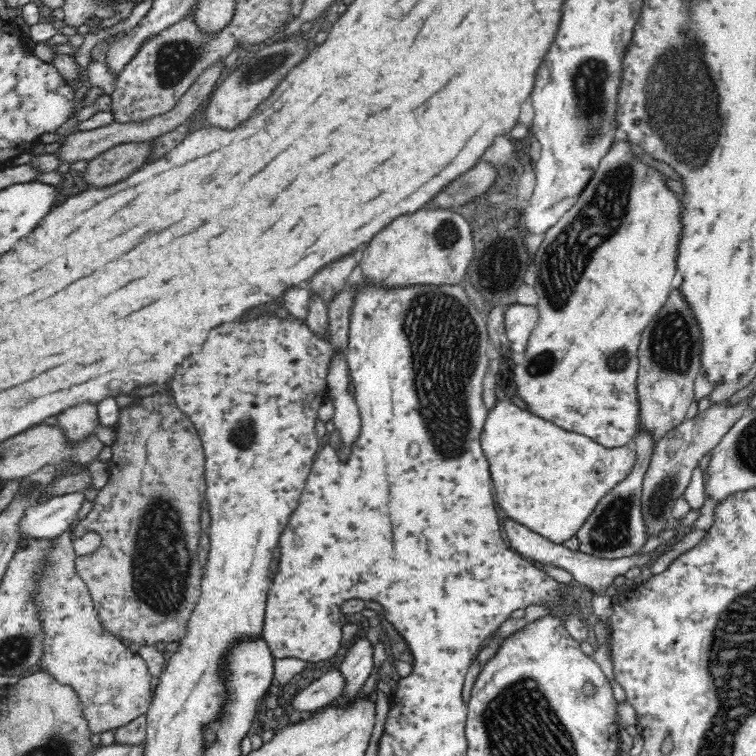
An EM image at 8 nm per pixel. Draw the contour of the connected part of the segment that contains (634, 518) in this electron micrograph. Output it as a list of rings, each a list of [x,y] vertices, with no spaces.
[[[640,433],[632,440],[636,454],[634,466],[630,474],[619,481],[618,484],[607,495],[604,495],[596,505],[593,513],[586,519],[586,522],[577,532],[580,544],[579,551],[595,558],[614,559],[630,557],[640,553],[643,545],[649,540],[644,531],[644,519],[641,513],[641,494],[643,478],[648,470],[652,456],[652,435]]]

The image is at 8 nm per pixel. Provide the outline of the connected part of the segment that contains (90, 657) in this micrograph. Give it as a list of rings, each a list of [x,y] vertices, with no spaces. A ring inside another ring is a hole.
[[[67,530],[63,532],[62,535],[58,535],[56,539],[51,540],[53,542],[53,546],[49,549],[51,552],[43,559],[43,570],[37,573],[37,584],[34,585],[32,595],[33,602],[35,602],[37,609],[37,616],[39,616],[38,619],[40,619],[40,627],[42,627],[42,633],[44,633],[44,640],[42,640],[42,656],[40,656],[40,660],[36,662],[36,665],[40,668],[38,672],[44,672],[52,676],[59,684],[68,685],[76,691],[76,695],[78,695],[78,699],[80,699],[80,711],[82,711],[82,717],[86,720],[88,729],[90,729],[91,733],[100,734],[120,728],[132,722],[135,718],[147,714],[149,704],[152,700],[152,676],[150,675],[146,661],[137,651],[135,649],[130,650],[129,645],[126,646],[126,644],[122,644],[124,641],[118,640],[116,636],[112,636],[112,634],[102,626],[102,622],[100,622],[100,618],[98,618],[98,614],[93,608],[89,590],[84,581],[82,581],[82,578],[80,578],[80,575],[76,573],[77,555],[73,548],[73,540],[71,530]]]

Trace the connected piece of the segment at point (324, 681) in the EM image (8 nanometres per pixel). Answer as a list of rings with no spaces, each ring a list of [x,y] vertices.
[[[339,671],[324,674],[319,680],[314,680],[304,689],[292,696],[291,706],[299,712],[318,711],[330,706],[344,688],[344,678]]]

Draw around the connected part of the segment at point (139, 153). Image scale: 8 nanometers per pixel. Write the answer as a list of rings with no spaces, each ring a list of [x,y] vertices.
[[[148,141],[117,144],[87,161],[82,179],[90,189],[106,188],[138,171],[144,165],[148,154],[150,154]]]

